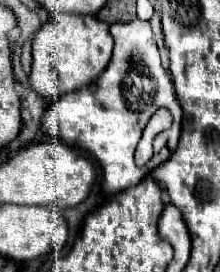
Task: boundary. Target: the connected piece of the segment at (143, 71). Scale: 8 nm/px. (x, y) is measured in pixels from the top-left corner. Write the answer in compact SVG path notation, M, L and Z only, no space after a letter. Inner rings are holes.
M115 21L111 25L111 35L115 39L113 57L107 65L107 69L83 89L77 89L75 93L63 93L59 97L51 111L45 117L43 129L49 135L57 135L63 143L71 147L85 149L91 157L99 161L99 167L103 171L103 191L105 193L119 193L131 185L137 185L143 177L147 177L157 165L167 161L167 157L175 151L179 133L181 133L181 105L175 97L175 87L169 75L165 73L159 57L159 49L151 31L149 21ZM135 77L135 111L129 105L127 99L127 85ZM161 107L167 107L173 123L167 131L161 131L157 139L153 141L153 157L147 161L147 165L137 167L135 165L135 149L141 139L141 133L147 125L147 121L153 117L153 113ZM57 115L59 131L53 131L53 119Z

